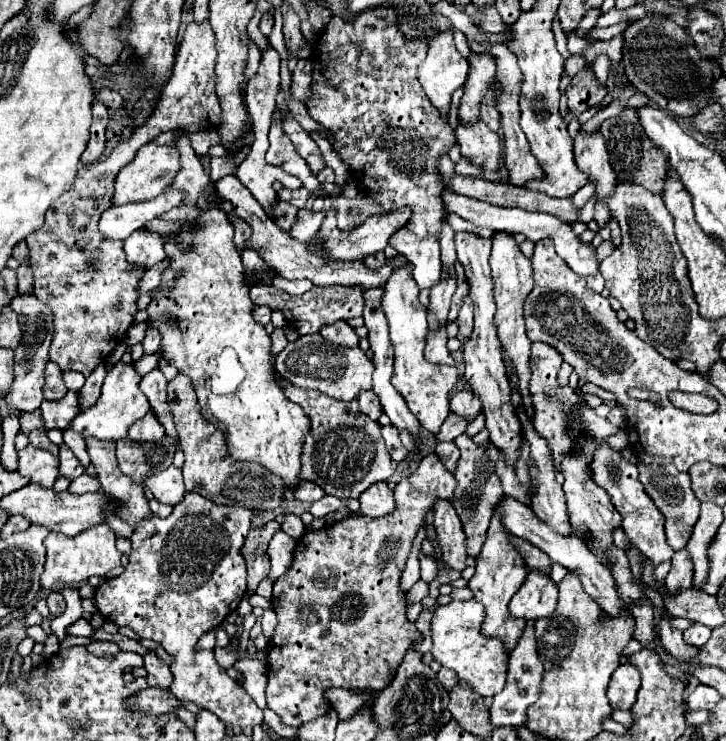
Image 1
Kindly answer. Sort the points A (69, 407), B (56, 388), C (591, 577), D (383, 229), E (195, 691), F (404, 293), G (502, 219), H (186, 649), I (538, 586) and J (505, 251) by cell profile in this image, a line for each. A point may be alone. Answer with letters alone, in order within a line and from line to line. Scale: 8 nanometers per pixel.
A
B
C
D
E H
F
G
I
J

